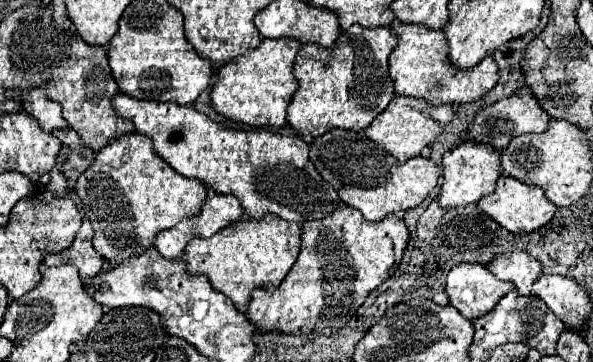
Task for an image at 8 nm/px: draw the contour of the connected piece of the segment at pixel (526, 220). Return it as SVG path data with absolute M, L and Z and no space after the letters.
M501 176L501 178L497 180L497 190L495 190L493 194L481 198L481 200L477 202L477 206L479 206L487 216L491 216L493 220L497 220L503 228L507 228L507 230L513 232L513 234L533 232L533 230L545 226L545 224L555 216L555 210L557 210L557 206L545 198L545 192L543 192L541 188L521 184L521 182L517 182L515 178L511 178L511 176Z

